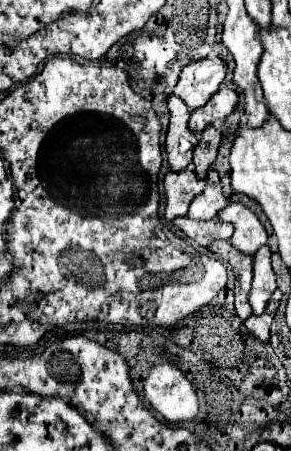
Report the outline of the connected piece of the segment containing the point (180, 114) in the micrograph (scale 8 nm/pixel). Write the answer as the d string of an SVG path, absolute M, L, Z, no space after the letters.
M171 94L167 98L171 122L167 130L167 140L165 140L165 150L167 150L167 160L173 172L185 170L191 164L193 150L197 146L195 134L187 128L189 122L189 108L181 98Z

